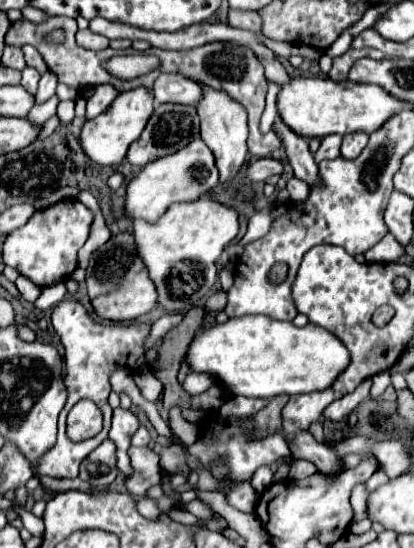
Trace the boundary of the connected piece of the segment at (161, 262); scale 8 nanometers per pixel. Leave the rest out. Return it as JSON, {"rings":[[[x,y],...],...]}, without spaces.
{"rings":[[[211,198],[191,204],[173,204],[155,224],[137,220],[133,224],[137,254],[147,266],[157,288],[157,304],[165,312],[181,312],[205,300],[217,282],[215,260],[237,236],[239,220],[233,208]]]}

